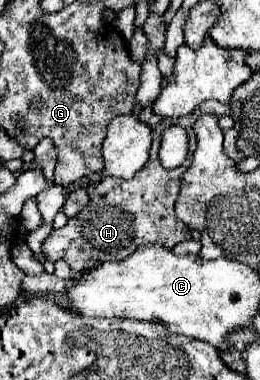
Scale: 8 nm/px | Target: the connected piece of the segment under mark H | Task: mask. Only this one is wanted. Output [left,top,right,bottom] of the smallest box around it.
[42,119,192,275]

